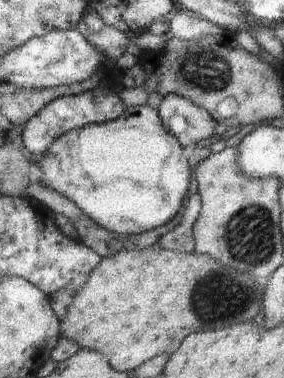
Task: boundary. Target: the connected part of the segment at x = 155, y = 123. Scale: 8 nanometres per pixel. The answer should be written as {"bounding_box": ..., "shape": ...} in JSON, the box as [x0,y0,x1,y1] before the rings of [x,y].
{"bounding_box":[37,104,192,236],"shape":[[[146,104],[128,107],[118,120],[69,132],[37,165],[43,173],[41,180],[47,186],[70,198],[101,226],[120,236],[134,236],[164,227],[181,214],[192,188],[192,166],[184,149],[179,138],[167,128],[159,109]]]}

